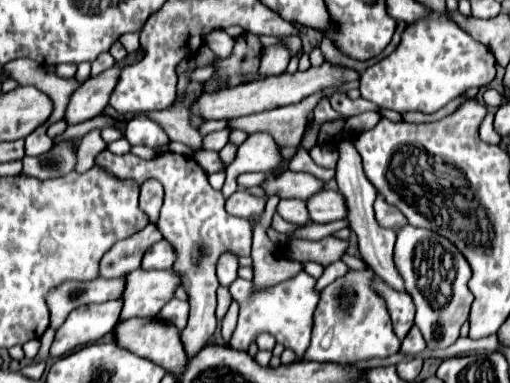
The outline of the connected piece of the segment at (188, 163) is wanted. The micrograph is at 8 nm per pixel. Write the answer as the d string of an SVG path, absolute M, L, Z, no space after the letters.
M104 149L96 157L96 165L108 169L112 175L120 179L134 179L136 183L142 183L152 177L164 185L166 195L160 211L160 231L178 253L178 259L172 269L182 275L182 287L190 295L190 319L186 329L182 331L182 341L186 347L186 355L194 357L206 345L206 341L218 325L214 315L216 289L220 285L216 279L216 261L226 251L234 255L250 255L252 225L248 223L248 219L228 215L224 209L222 193L214 191L208 185L206 173L192 157L184 157L186 155L178 153L160 153L158 157L144 161L132 153L118 157Z

